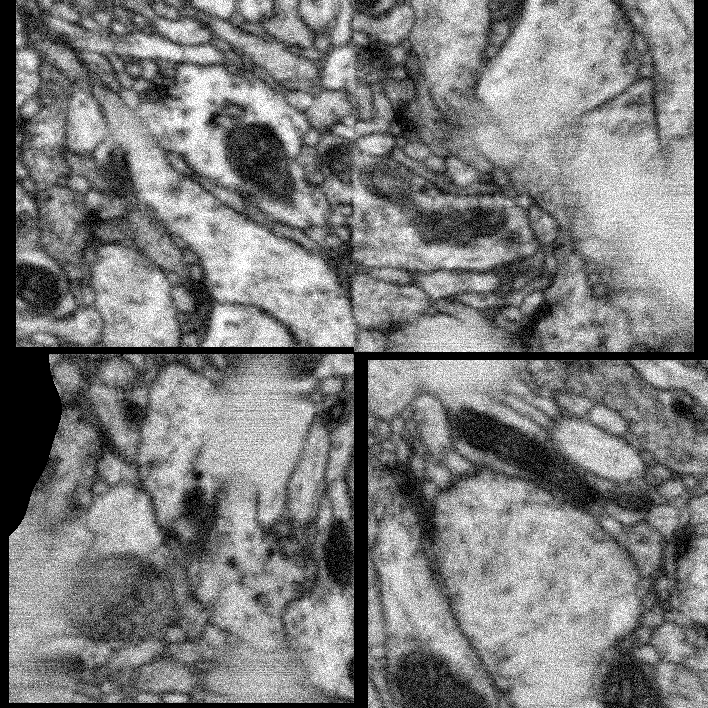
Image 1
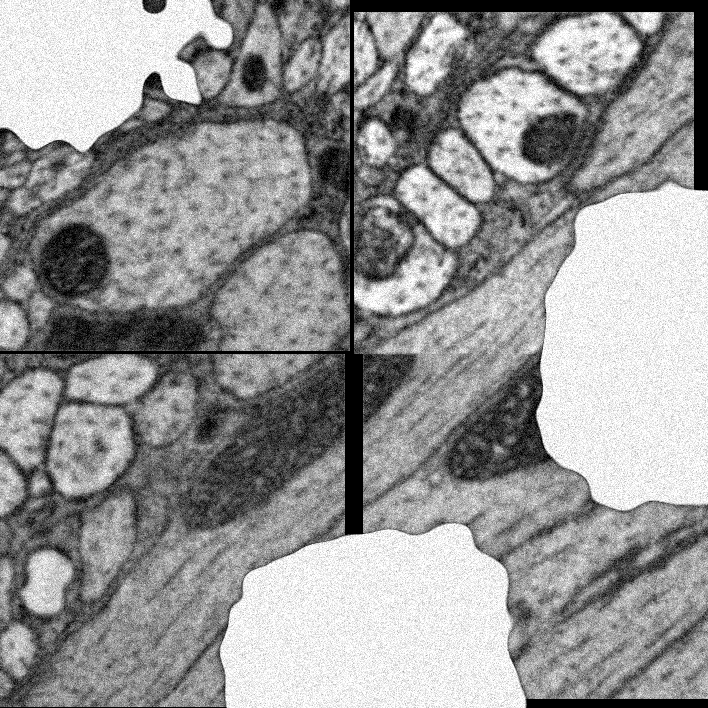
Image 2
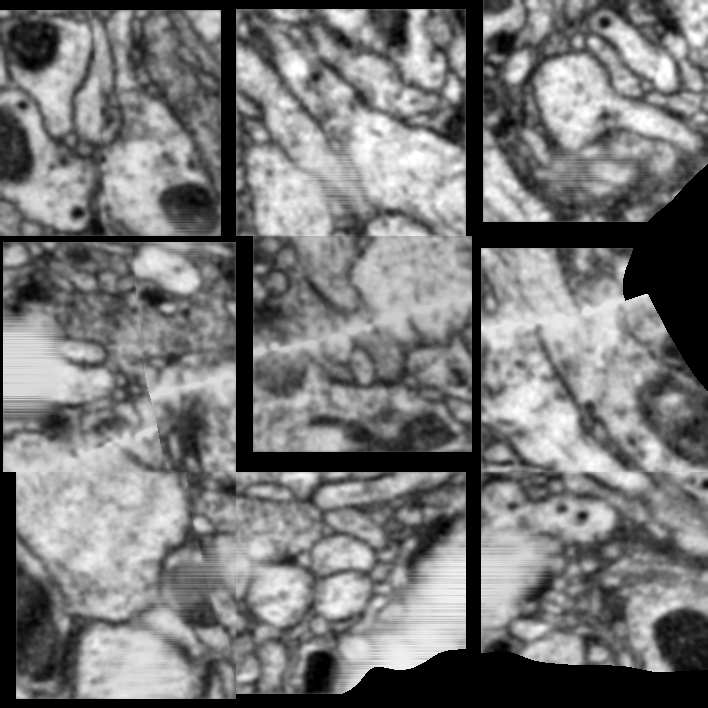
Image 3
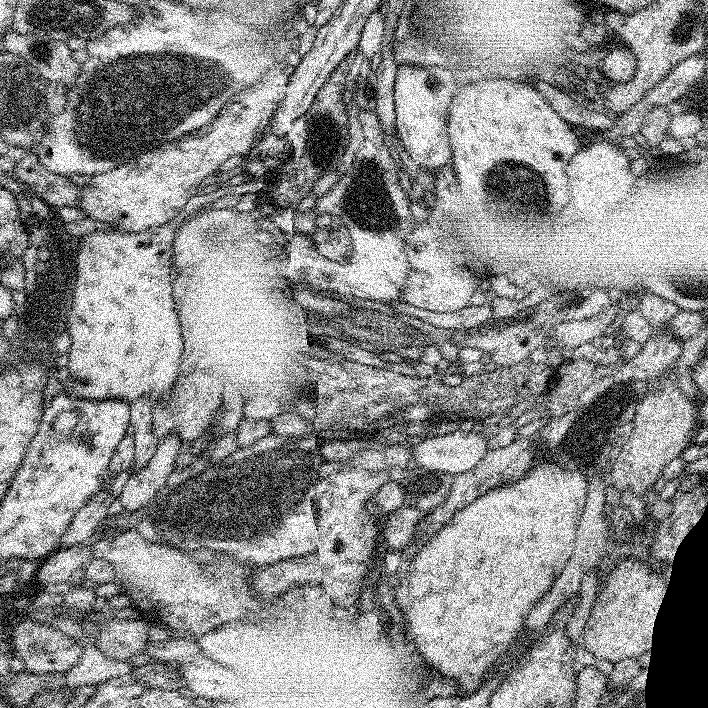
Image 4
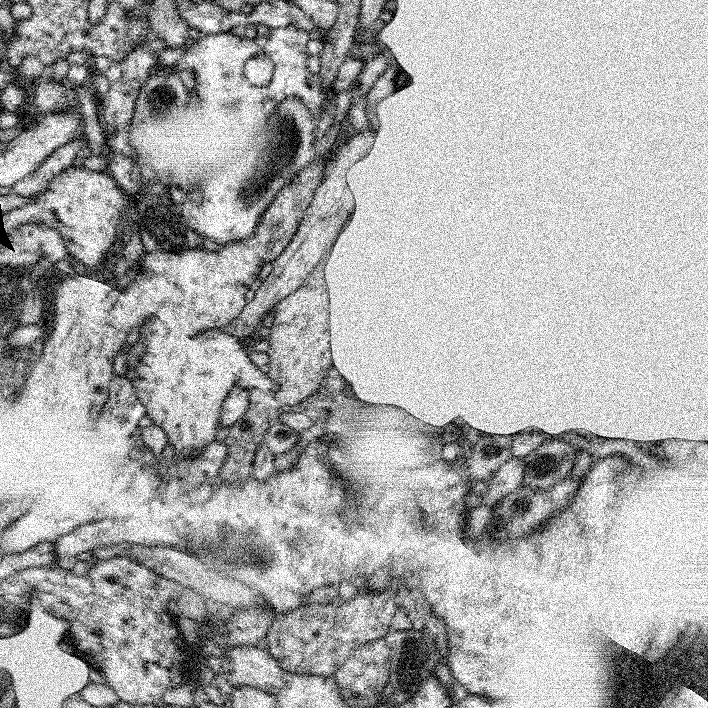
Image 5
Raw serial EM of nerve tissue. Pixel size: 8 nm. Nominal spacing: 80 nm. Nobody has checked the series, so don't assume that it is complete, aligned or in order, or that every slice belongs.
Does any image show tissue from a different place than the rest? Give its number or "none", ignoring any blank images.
2

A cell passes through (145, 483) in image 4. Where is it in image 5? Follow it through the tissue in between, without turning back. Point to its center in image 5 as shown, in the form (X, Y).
(234, 406)

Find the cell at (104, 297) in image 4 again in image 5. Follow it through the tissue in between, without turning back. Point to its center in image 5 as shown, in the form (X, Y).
(180, 372)

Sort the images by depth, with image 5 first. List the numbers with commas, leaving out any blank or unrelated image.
5, 3, 1, 4

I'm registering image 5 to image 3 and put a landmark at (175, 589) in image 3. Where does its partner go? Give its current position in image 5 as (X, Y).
(433, 655)

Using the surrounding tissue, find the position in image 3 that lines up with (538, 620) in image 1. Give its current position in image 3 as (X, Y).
(96, 527)

